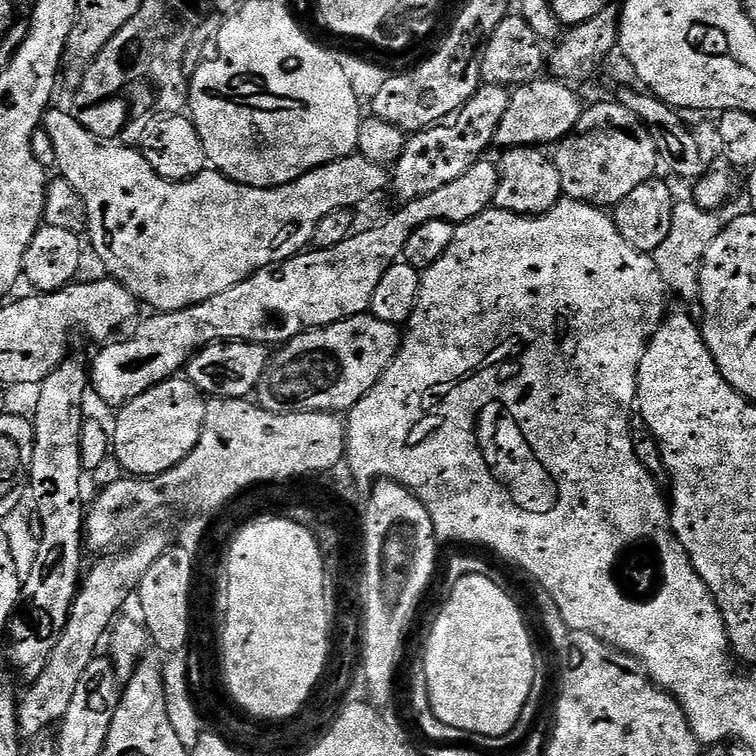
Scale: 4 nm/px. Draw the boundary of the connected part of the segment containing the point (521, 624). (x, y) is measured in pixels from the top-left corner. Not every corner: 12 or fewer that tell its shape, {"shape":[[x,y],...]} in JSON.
{"shape":[[451,585],[422,671],[448,724],[501,736],[537,687],[518,605]]}

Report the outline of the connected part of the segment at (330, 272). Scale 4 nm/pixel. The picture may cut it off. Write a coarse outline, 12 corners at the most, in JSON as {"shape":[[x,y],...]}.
{"shape":[[499,167],[407,201],[305,250],[90,360],[123,406],[208,344],[283,346],[365,315],[414,230],[493,207]]}

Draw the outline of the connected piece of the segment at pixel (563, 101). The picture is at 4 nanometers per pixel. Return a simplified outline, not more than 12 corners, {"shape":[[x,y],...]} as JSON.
{"shape":[[537,78],[510,95],[500,150],[555,145],[580,121],[571,83]]}

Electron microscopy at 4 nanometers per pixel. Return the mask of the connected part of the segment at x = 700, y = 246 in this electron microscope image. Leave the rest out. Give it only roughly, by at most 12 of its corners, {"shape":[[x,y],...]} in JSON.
{"shape":[[677,199],[666,242],[654,253],[675,299],[704,315],[700,275],[719,211]]}

